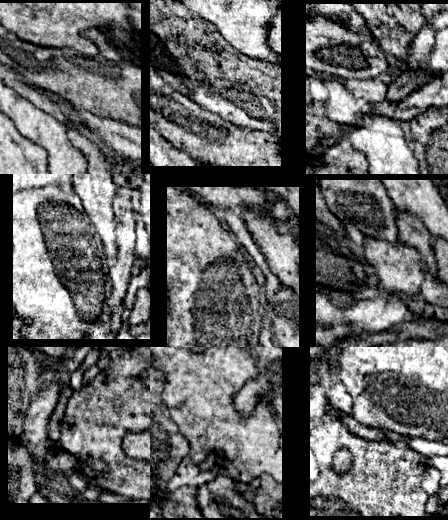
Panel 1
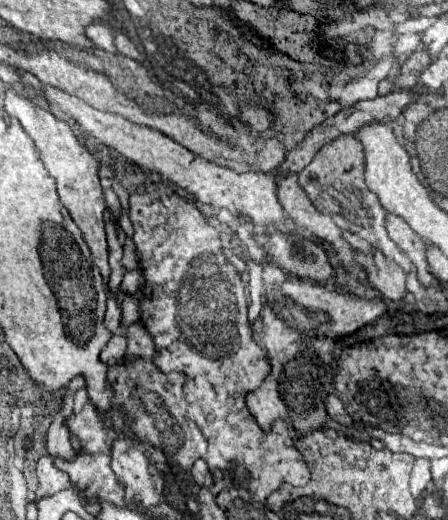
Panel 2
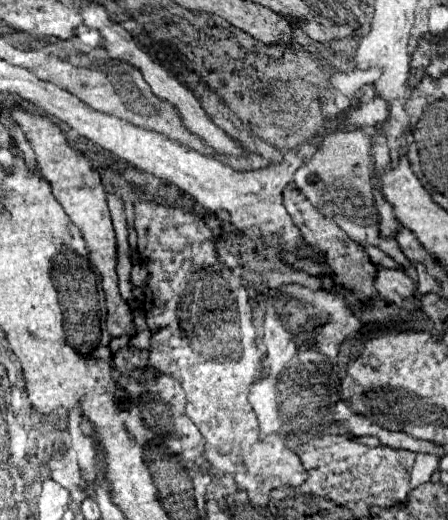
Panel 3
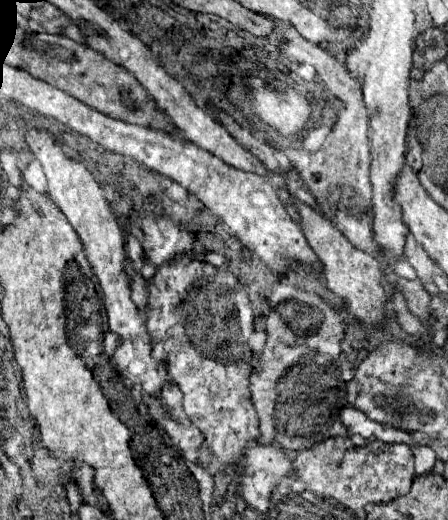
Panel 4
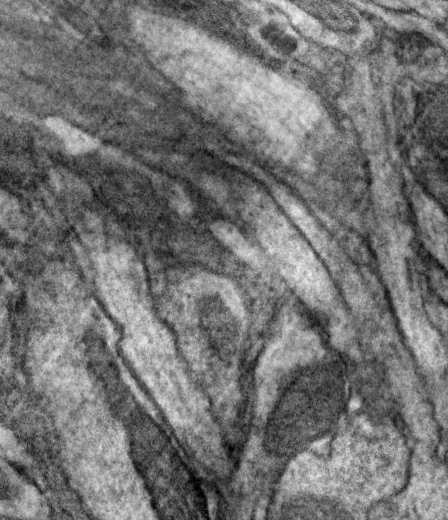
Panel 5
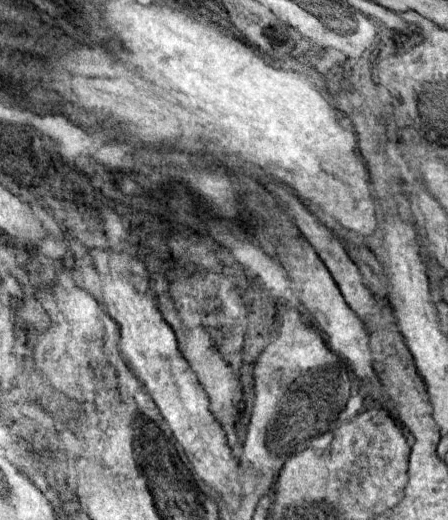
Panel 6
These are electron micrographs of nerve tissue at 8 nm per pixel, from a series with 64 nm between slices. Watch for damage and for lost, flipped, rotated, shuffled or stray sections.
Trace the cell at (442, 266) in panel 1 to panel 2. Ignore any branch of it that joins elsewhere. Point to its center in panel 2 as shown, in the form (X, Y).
(446, 272)

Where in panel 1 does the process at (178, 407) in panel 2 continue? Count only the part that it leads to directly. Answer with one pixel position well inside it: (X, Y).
(146, 389)

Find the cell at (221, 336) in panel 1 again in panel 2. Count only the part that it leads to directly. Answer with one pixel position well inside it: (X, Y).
(194, 300)

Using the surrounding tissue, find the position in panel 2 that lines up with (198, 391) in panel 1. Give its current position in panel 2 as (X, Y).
(215, 394)

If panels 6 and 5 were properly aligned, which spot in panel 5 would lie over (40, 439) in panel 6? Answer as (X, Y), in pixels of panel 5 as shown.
(40, 439)

